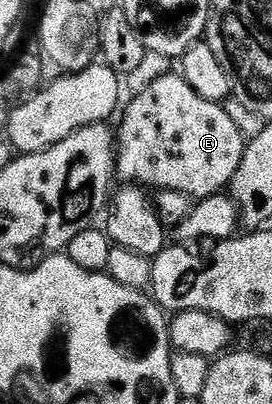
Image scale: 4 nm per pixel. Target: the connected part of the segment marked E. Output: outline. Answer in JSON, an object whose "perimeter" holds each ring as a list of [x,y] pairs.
{"perimeter":[[[180,73],[161,74],[154,82],[149,82],[133,99],[124,107],[123,113],[120,115],[121,127],[115,130],[115,151],[116,151],[116,169],[115,174],[122,183],[136,184],[142,188],[150,188],[154,191],[158,190],[174,190],[175,192],[183,192],[187,197],[194,200],[200,200],[211,196],[212,194],[222,193],[228,187],[229,181],[235,176],[235,172],[239,172],[239,164],[243,160],[243,152],[247,145],[247,139],[239,132],[239,128],[235,128],[235,120],[231,120],[231,116],[227,116],[224,105],[211,100],[203,100],[203,96],[199,96],[199,92],[195,92],[195,88],[191,88],[191,84],[187,84],[187,80],[181,77]]]}

